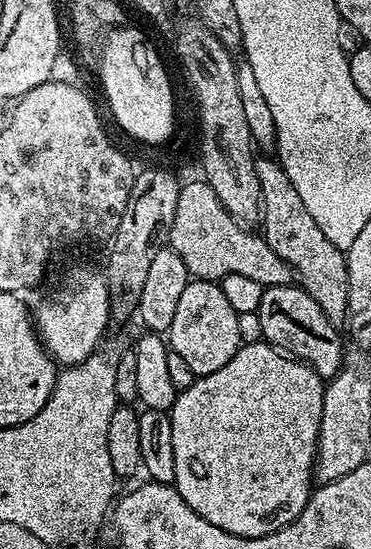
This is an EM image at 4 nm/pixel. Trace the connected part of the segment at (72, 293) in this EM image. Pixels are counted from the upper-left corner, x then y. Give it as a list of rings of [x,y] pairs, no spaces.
[[[75,266],[59,282],[56,290],[51,290],[47,298],[39,302],[39,307],[34,307],[33,321],[39,331],[39,337],[43,339],[44,346],[47,347],[48,354],[55,359],[60,367],[75,366],[78,362],[83,362],[91,354],[100,349],[99,341],[103,338],[107,326],[111,322],[111,297],[107,287],[107,279],[102,273],[99,274],[91,266]]]

